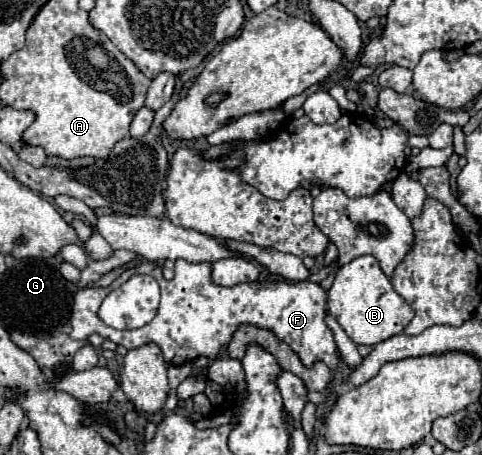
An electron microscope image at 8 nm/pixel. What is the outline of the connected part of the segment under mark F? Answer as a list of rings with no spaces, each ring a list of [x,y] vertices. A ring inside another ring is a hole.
[[[175,260],[175,278],[165,280],[161,274],[161,266],[153,262],[143,262],[133,268],[127,268],[119,278],[115,278],[107,288],[85,288],[79,290],[73,304],[71,318],[71,338],[87,340],[91,334],[99,334],[103,338],[113,340],[115,344],[125,346],[127,350],[139,348],[143,344],[157,344],[165,356],[167,364],[185,364],[187,360],[195,360],[197,356],[215,358],[223,346],[227,346],[233,338],[233,332],[241,324],[253,324],[257,328],[271,330],[281,342],[289,344],[291,350],[301,358],[305,368],[311,368],[315,362],[325,362],[331,370],[339,364],[337,344],[333,340],[331,328],[325,324],[325,304],[327,290],[323,290],[315,282],[285,282],[285,280],[257,280],[239,284],[233,288],[219,286],[211,280],[211,262],[187,262]],[[133,274],[149,274],[157,278],[161,286],[161,304],[155,318],[143,328],[135,330],[115,330],[97,316],[97,310],[103,298],[121,286]]]

